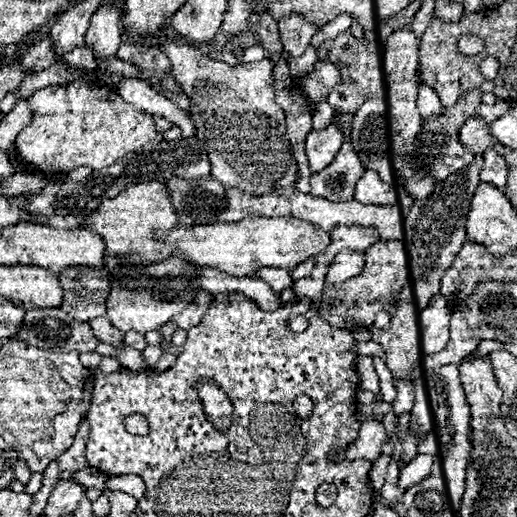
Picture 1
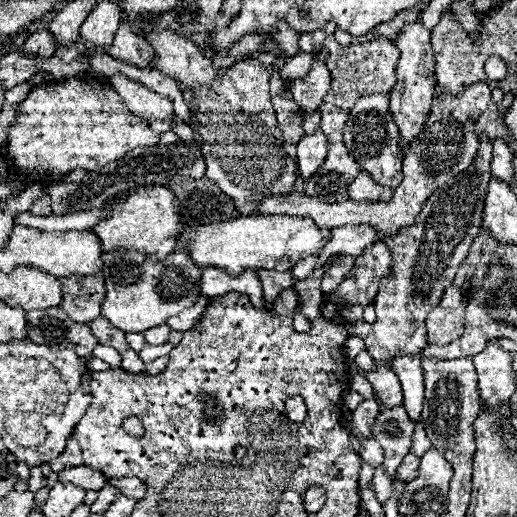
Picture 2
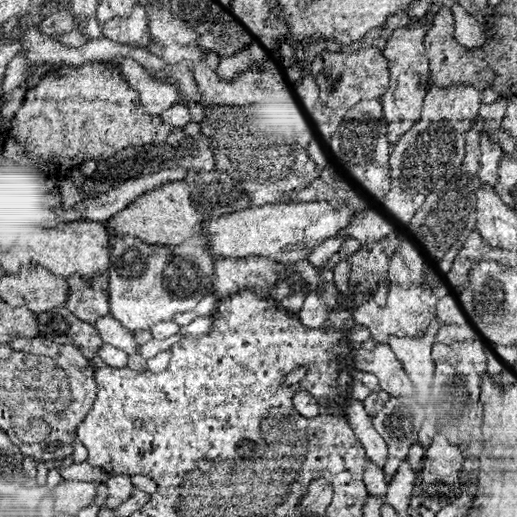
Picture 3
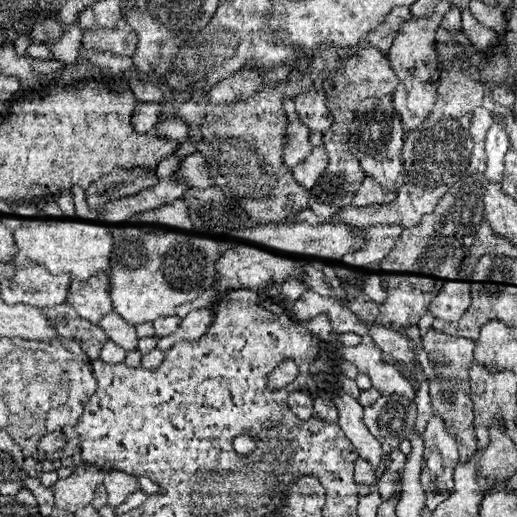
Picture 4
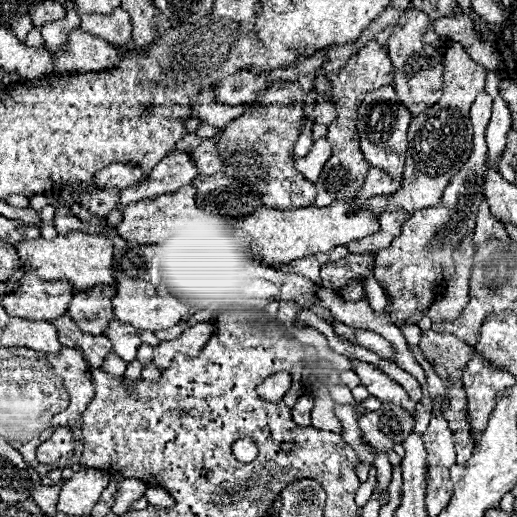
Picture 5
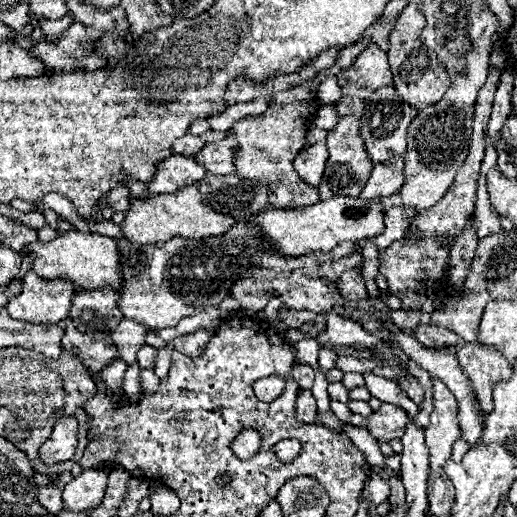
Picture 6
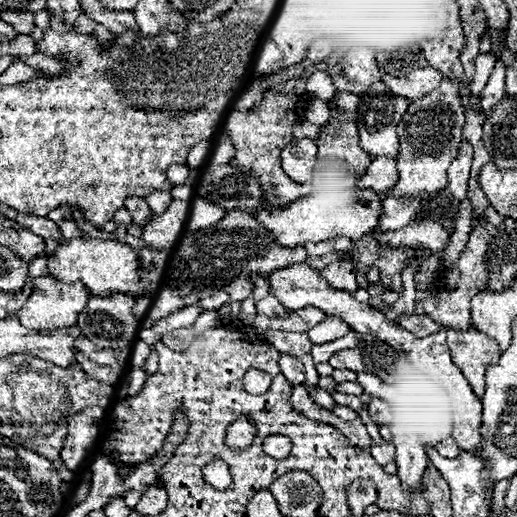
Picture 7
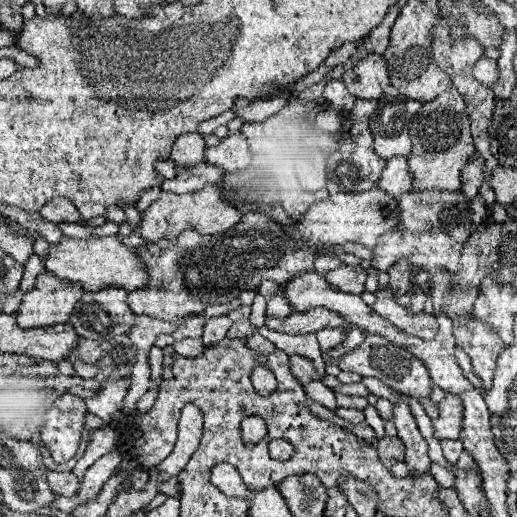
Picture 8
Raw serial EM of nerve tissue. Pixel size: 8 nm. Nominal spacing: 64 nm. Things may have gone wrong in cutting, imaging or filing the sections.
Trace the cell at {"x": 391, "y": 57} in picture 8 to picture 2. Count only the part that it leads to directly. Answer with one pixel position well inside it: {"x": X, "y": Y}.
{"x": 410, "y": 103}

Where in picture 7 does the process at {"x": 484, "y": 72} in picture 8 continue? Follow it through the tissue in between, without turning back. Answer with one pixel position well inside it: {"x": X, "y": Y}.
{"x": 484, "y": 64}

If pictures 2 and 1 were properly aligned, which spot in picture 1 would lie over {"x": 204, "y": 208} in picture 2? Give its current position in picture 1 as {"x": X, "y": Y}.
{"x": 210, "y": 207}

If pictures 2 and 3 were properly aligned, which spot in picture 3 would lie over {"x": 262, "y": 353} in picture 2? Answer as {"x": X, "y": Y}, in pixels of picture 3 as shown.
{"x": 270, "y": 346}

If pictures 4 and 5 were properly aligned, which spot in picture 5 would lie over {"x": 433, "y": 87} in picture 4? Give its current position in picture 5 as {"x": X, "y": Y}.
{"x": 434, "y": 79}

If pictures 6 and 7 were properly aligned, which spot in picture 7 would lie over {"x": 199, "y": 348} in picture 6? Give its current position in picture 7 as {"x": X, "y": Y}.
{"x": 187, "y": 342}

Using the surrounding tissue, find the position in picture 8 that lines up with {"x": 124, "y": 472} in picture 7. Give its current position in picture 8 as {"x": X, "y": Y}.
{"x": 140, "y": 480}

